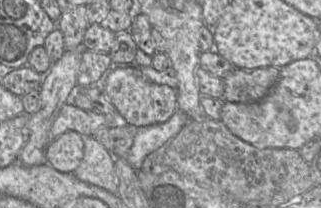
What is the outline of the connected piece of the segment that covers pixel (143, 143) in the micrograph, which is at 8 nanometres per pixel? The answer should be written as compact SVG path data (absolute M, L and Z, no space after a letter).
M177 109L165 122L132 128L133 144L126 155L130 166L137 172L147 155L164 146L176 136L189 121L188 116Z

